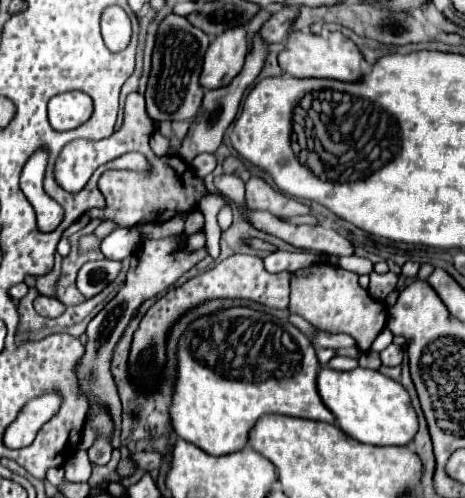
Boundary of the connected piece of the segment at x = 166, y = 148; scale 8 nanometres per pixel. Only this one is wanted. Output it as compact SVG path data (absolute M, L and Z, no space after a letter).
M153 132L152 137L150 138L150 145L155 154L159 156L165 156L165 154L171 154L171 140L165 138L159 132Z

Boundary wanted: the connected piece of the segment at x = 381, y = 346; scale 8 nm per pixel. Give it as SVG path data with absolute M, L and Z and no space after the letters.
M385 328L385 330L381 330L381 334L375 338L375 342L373 342L371 350L381 352L381 350L385 350L391 342L393 342L393 334L391 334L391 330L389 330L389 328Z

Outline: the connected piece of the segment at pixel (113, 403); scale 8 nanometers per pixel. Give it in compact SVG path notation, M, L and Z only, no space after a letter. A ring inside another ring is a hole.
M107 236L101 242L101 252L105 254L105 258L113 258L113 260L123 260L129 258L131 254L131 270L127 272L125 278L125 286L117 292L117 296L113 300L107 302L107 306L89 322L87 326L87 336L89 342L85 346L85 356L79 364L79 378L81 378L81 388L85 386L85 392L89 394L89 402L99 400L107 406L107 410L111 412L113 420L115 420L115 434L113 434L113 448L119 448L121 459L117 469L120 479L131 476L137 470L135 463L130 458L130 452L127 447L122 446L119 442L119 430L121 430L121 402L117 396L117 388L115 382L111 378L109 372L109 364L111 364L111 356L113 356L113 348L117 344L117 340L121 338L121 334L125 332L129 320L133 318L135 310L151 296L157 296L161 292L165 292L169 286L173 286L179 276L183 272L187 272L193 264L197 264L207 250L201 248L189 256L181 254L183 252L183 244L175 242L173 238L163 238L163 240L151 240L151 242L143 242L139 248L139 236ZM135 250L135 252L133 252Z

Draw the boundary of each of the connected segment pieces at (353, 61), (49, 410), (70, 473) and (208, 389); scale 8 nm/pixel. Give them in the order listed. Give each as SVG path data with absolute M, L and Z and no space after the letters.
M295 30L287 36L283 50L279 52L279 66L283 68L283 72L297 78L335 78L355 82L357 78L361 78L361 52L341 32L333 32L329 34L329 38L323 38L313 32Z
M45 394L27 402L27 406L19 412L17 420L7 428L3 442L15 450L31 444L37 430L57 412L59 404L61 398L57 398L55 394Z
M79 450L67 464L63 466L68 481L83 482L91 476L91 462L87 458L87 450Z
M237 306L199 318L193 324L189 324L189 328L179 340L179 366L171 406L175 434L199 446L207 454L225 456L243 450L249 444L249 430L253 430L257 420L265 414L283 414L335 424L335 416L321 402L315 384L319 370L321 364L317 360L311 340L289 322L287 312L267 314Z

